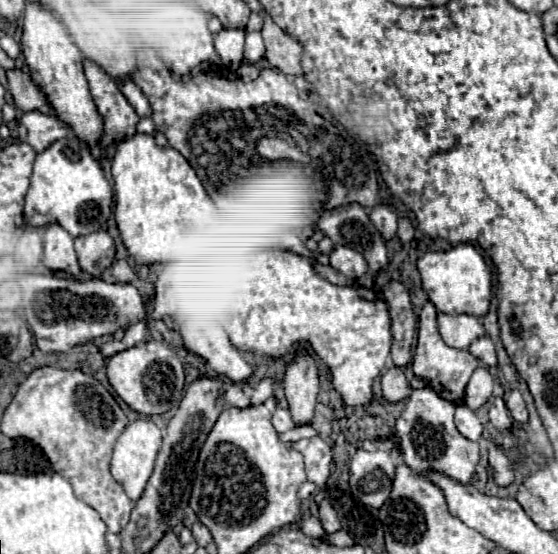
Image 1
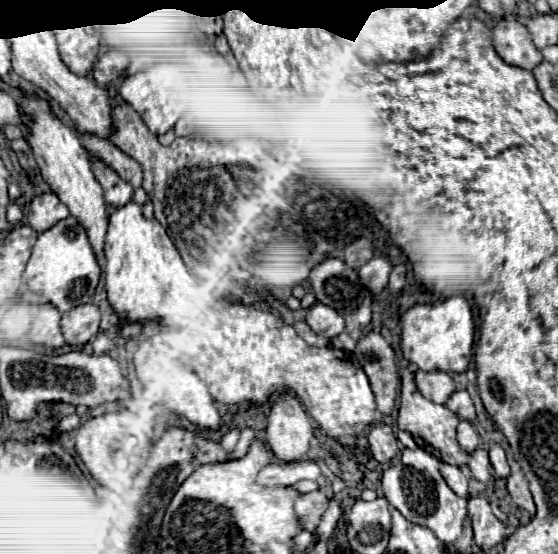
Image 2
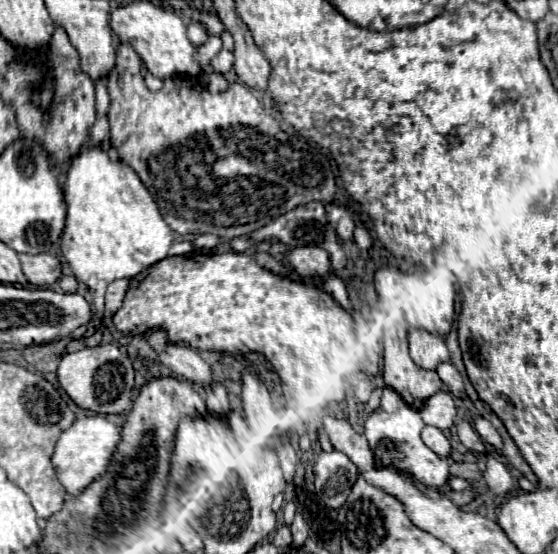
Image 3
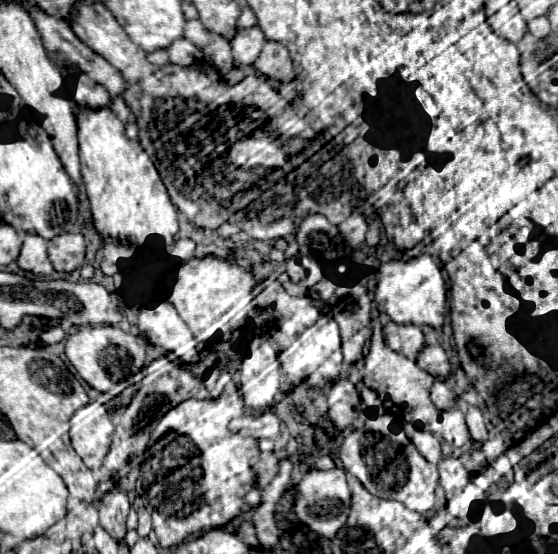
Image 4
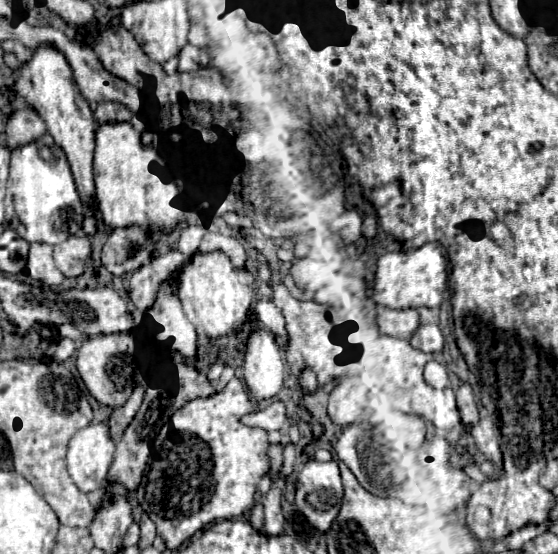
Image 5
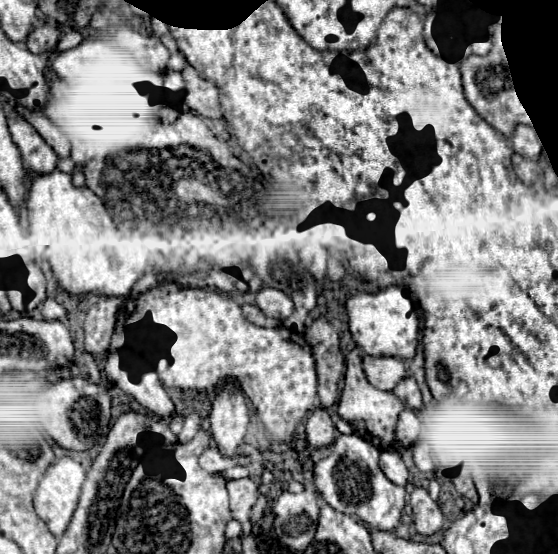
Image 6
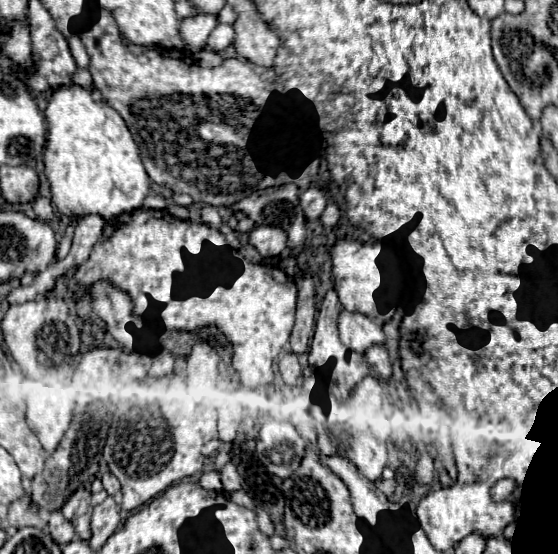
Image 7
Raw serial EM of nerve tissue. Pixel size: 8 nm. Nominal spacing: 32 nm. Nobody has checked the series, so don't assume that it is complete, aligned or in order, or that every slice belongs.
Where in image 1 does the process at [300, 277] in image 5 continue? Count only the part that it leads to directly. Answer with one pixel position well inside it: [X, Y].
[347, 261]

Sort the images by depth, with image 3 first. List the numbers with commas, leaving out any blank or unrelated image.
3, 7, 1, 6, 2, 4, 5

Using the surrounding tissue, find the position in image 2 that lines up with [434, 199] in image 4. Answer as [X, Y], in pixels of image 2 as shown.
[477, 227]

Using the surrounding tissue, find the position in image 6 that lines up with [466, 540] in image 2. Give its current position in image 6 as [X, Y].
[403, 529]

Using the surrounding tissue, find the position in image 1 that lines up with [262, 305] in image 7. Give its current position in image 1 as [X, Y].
[355, 324]

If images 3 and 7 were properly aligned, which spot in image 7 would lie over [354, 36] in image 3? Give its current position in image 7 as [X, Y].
[367, 3]

